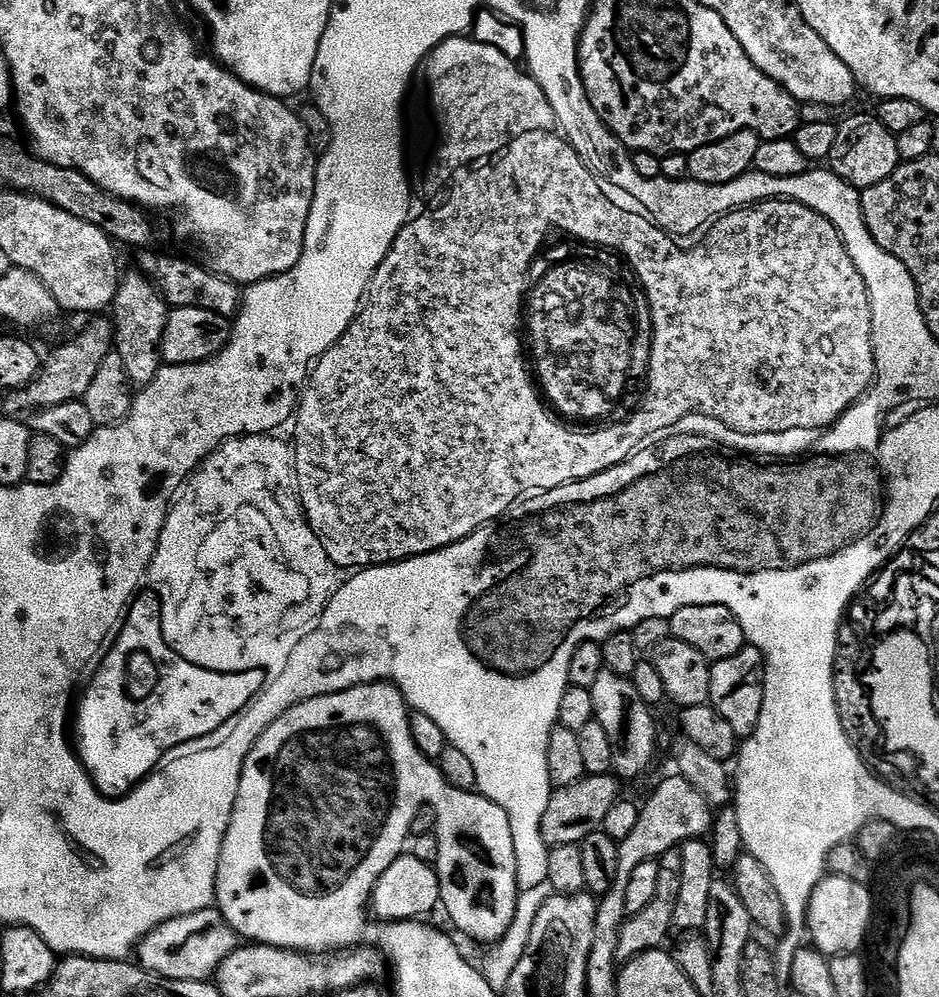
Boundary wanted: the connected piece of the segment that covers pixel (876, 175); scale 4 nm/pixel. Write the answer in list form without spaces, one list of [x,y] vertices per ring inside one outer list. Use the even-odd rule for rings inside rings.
[[[875,115],[852,116],[839,121],[834,138],[834,150],[830,150],[826,164],[831,172],[842,178],[853,188],[863,190],[890,178],[902,161],[898,154],[897,133],[886,130]]]

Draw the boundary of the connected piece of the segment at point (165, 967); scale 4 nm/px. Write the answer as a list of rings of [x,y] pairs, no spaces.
[[[211,907],[162,922],[145,934],[134,956],[139,967],[156,976],[171,980],[207,981],[215,977],[218,966],[237,946],[236,931],[228,925],[222,913]]]

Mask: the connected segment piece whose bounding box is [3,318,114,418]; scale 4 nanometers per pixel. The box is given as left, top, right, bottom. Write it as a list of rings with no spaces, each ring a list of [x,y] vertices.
[[[92,318],[85,326],[84,332],[77,334],[73,340],[56,348],[43,357],[40,373],[34,377],[26,388],[13,388],[4,400],[3,415],[8,418],[24,418],[33,410],[43,410],[62,406],[66,402],[83,401],[86,390],[90,390],[90,382],[94,382],[94,374],[98,374],[98,366],[102,366],[102,358],[106,358],[114,350],[114,324],[111,319]]]

